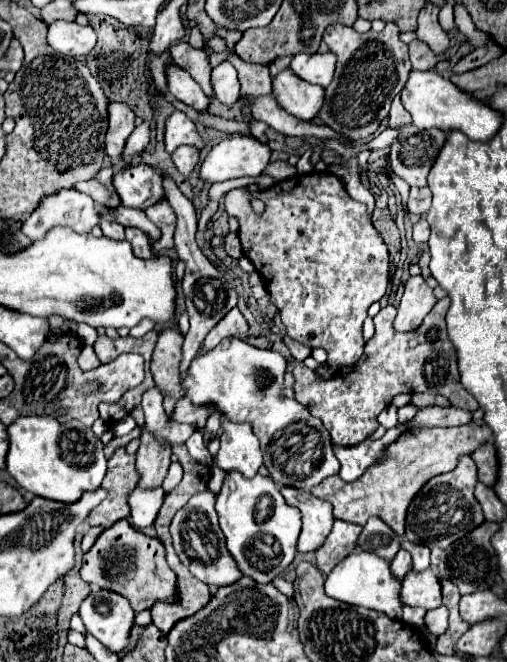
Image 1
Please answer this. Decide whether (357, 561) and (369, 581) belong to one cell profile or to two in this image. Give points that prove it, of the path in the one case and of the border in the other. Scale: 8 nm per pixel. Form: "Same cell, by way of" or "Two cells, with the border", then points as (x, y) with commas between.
Same cell, by way of (360, 573)

